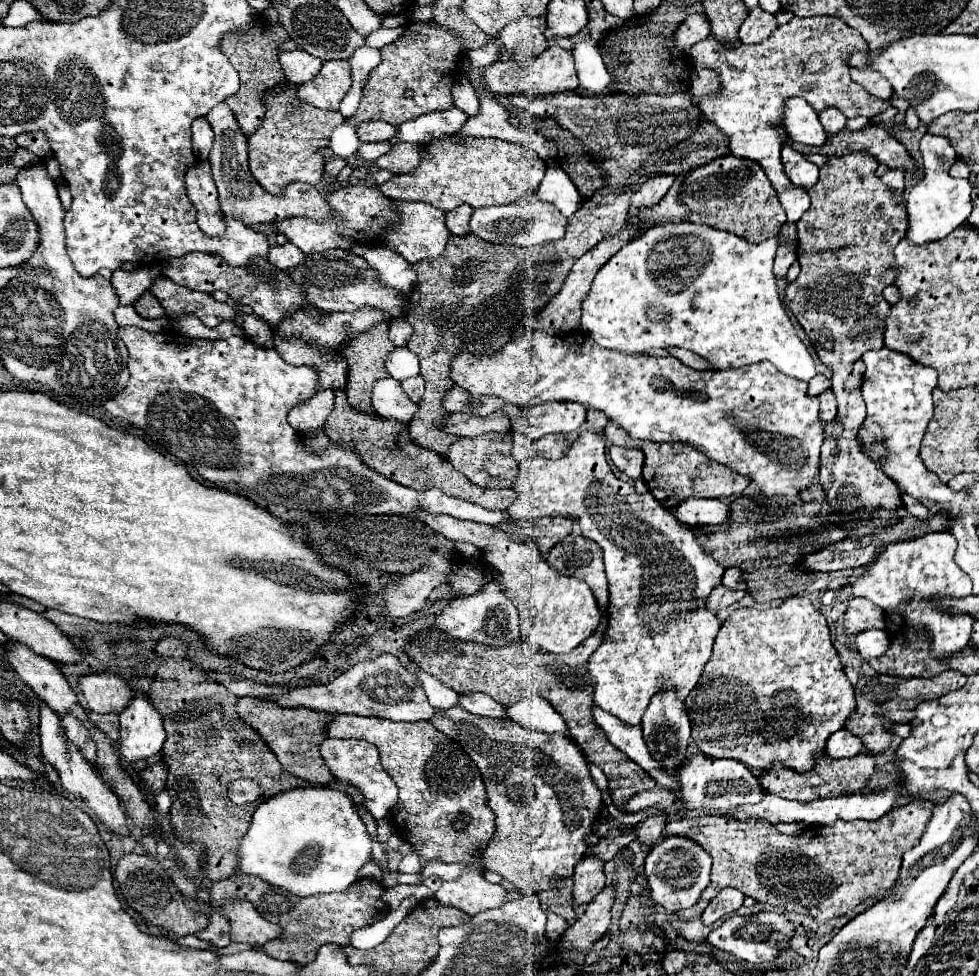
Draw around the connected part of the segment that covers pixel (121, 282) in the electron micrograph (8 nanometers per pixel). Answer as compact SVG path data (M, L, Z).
M139 267L133 271L123 271L123 269L113 271L111 283L113 283L115 295L119 299L119 305L133 305L145 291L149 291L153 281L161 275L163 273L159 267L153 267L153 269Z

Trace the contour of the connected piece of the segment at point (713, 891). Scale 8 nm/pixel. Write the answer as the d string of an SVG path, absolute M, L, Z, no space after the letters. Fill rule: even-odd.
M919 799L913 801L905 807L889 811L885 817L877 821L837 821L833 825L817 825L817 827L807 827L803 833L789 837L779 833L773 825L761 823L759 820L737 821L725 816L713 816L703 819L693 831L689 831L689 825L677 817L671 817L665 825L665 835L685 835L693 839L695 843L701 843L713 857L713 869L711 869L711 881L707 889L701 893L699 901L695 907L685 909L677 913L681 919L693 919L699 917L707 903L725 887L735 887L743 891L745 895L753 897L755 901L769 903L775 907L781 907L785 911L793 913L807 913L813 915L817 923L827 923L833 917L845 915L853 911L857 905L861 905L865 899L873 897L879 891L879 899L891 891L893 883L897 881L899 869L901 869L901 855L905 849L911 849L919 843L925 825L929 823L929 815L933 811L933 803Z

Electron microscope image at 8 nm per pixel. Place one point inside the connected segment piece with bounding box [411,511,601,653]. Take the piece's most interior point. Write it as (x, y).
(556, 612)

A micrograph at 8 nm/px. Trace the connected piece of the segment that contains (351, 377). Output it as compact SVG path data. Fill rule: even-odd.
M381 321L381 323L377 323L377 327L373 325L369 331L359 333L343 349L343 355L347 357L347 363L349 363L349 375L347 375L347 387L345 387L347 401L349 401L351 407L357 407L359 411L367 411L371 415L375 415L375 411L371 407L371 387L377 379L389 375L385 371L385 359L387 359L389 351L395 349L395 345L387 337L387 329L389 329L389 321Z

